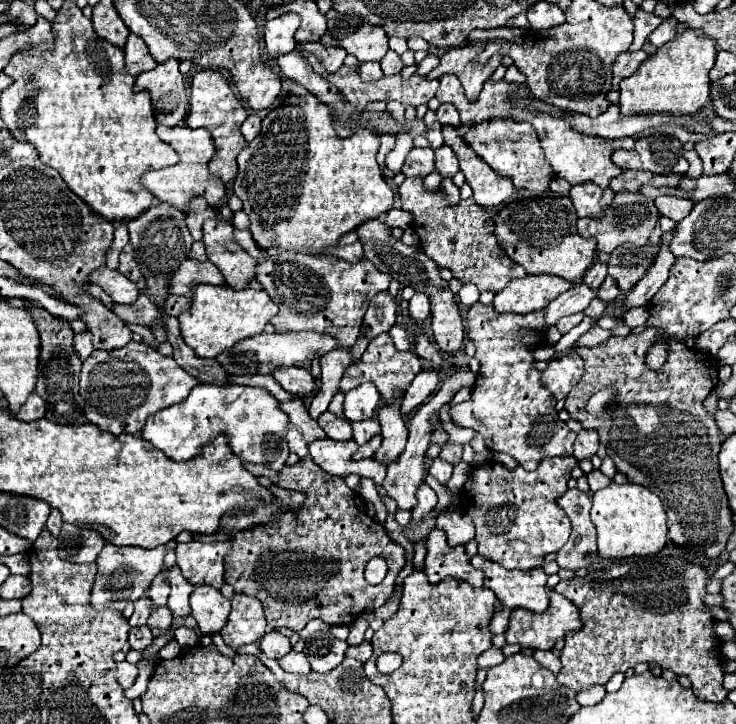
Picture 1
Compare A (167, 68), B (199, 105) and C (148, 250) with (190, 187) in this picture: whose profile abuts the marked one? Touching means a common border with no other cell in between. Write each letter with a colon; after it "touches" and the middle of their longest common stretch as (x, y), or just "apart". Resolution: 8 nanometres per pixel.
A: touches (169, 126)
B: touches (213, 147)
C: touches (171, 204)

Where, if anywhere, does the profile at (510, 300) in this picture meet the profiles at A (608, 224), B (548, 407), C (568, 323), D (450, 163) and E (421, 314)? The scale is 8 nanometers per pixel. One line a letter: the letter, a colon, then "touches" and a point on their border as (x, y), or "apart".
A: apart
B: touches (514, 312)
C: apart
D: apart
E: apart

